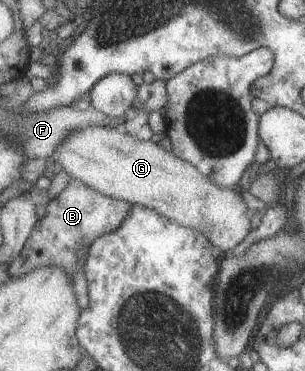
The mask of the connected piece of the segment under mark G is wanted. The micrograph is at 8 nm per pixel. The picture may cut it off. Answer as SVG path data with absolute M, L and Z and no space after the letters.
M87 126L76 129L60 143L54 154L63 170L73 179L83 180L92 188L111 197L131 202L133 205L144 205L156 209L160 214L178 221L187 227L204 231L211 241L224 252L231 252L252 234L251 211L246 205L244 196L236 188L221 187L207 177L195 164L170 152L161 142L152 139L140 140L130 132L122 132L117 127Z

